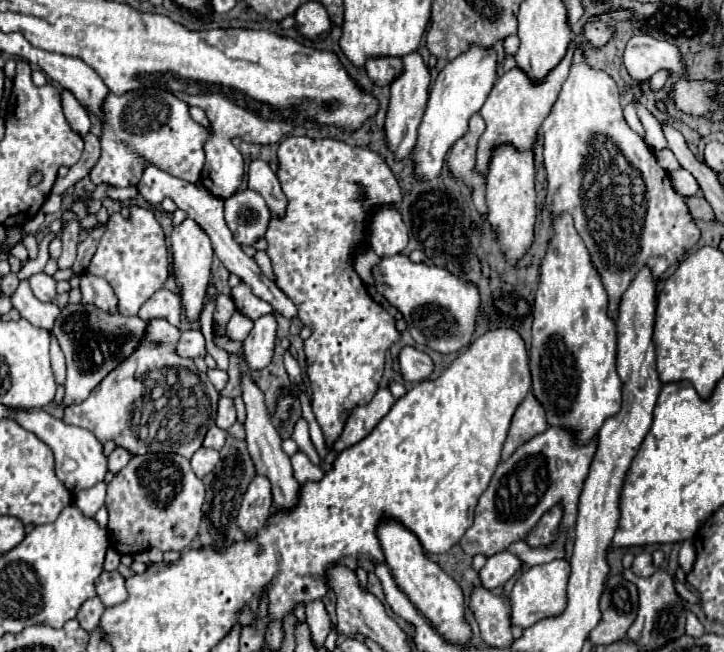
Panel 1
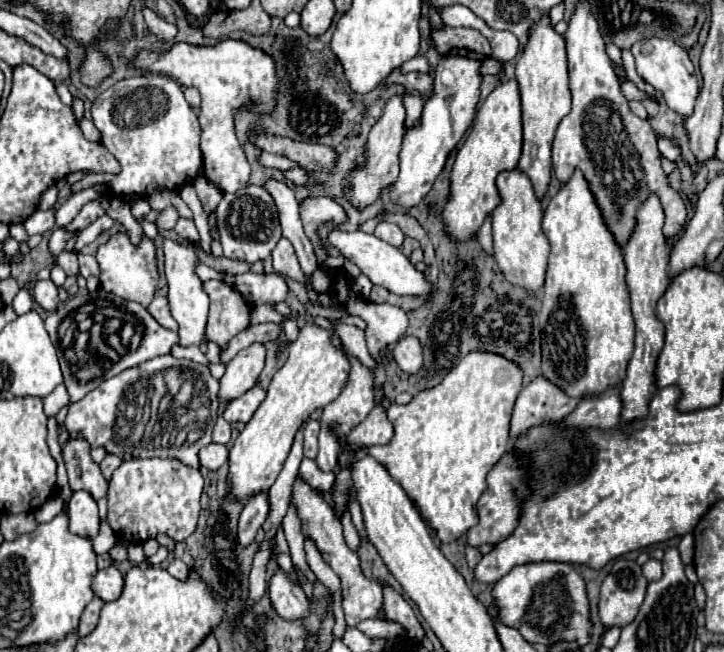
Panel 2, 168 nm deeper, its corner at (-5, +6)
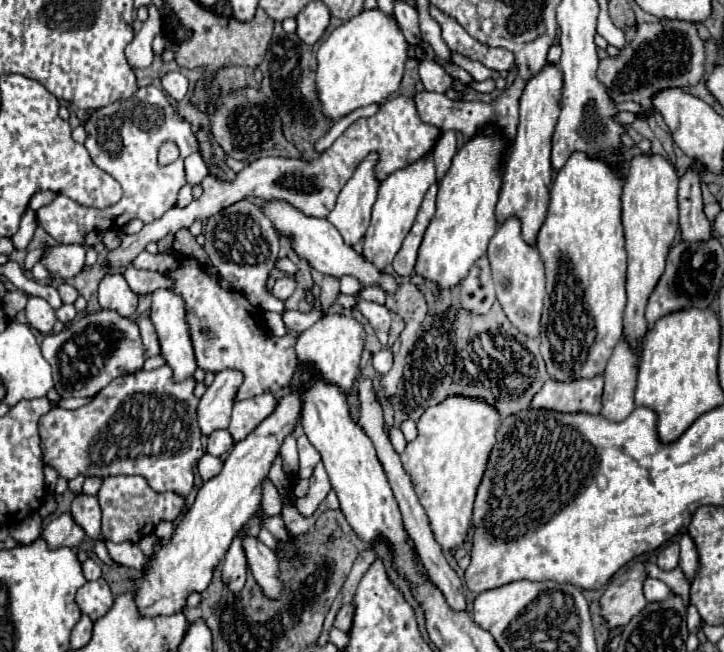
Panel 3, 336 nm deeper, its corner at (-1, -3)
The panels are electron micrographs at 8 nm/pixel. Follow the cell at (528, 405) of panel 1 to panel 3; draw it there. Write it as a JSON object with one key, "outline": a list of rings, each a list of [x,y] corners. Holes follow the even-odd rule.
{"outline":[[[602,374],[586,380],[558,382],[548,380],[534,396],[534,408],[548,408],[558,412],[588,412],[598,414],[602,410]]]}

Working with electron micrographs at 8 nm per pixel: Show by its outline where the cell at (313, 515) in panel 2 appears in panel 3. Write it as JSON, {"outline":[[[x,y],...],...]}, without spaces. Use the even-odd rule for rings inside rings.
{"outline":[[[348,604],[348,606],[342,606],[340,612],[336,614],[336,620],[334,620],[334,626],[340,628],[342,632],[348,632],[350,626],[352,626],[352,616],[354,616],[354,606]]]}

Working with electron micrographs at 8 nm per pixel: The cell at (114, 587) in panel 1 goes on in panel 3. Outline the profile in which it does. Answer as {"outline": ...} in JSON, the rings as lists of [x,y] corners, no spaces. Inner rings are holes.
{"outline":[[[100,578],[94,582],[86,582],[76,592],[76,604],[78,604],[82,614],[90,616],[90,620],[96,622],[98,618],[102,618],[112,608],[114,598],[112,598],[112,592],[110,592],[106,580]]]}

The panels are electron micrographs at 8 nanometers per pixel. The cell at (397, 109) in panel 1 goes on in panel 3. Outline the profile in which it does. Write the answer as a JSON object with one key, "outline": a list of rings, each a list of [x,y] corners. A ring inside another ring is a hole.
{"outline":[[[370,154],[358,164],[354,176],[342,188],[334,210],[328,214],[328,220],[338,228],[338,232],[350,246],[356,246],[356,242],[362,240],[370,224],[370,210],[380,186],[374,176],[376,160],[378,156]]]}

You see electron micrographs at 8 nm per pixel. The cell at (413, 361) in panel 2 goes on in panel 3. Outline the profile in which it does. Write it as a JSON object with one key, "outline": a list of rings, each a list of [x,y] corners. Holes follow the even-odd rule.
{"outline":[[[380,350],[372,354],[372,366],[378,374],[386,374],[392,368],[392,352],[390,350]]]}

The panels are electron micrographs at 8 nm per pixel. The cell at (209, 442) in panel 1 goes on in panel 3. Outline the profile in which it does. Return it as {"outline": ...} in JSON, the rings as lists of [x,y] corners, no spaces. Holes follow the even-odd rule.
{"outline":[[[214,430],[208,436],[208,444],[206,444],[206,452],[212,456],[222,456],[224,452],[228,452],[234,446],[234,438],[230,436],[228,430]]]}

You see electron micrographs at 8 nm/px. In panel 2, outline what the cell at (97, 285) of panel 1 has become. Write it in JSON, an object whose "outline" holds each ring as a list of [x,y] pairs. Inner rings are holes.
{"outline":[[[78,253],[78,261],[80,261],[80,275],[84,275],[84,277],[90,277],[90,275],[100,275],[100,271],[98,271],[98,261],[96,261],[96,257],[94,255],[82,255],[82,253]]]}

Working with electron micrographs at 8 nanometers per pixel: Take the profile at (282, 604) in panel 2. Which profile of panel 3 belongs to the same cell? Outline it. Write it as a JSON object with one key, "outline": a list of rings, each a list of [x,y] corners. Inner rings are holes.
{"outline":[[[246,534],[242,536],[242,548],[248,560],[248,568],[252,570],[256,582],[262,586],[268,598],[280,598],[282,584],[278,580],[278,558],[276,554],[262,544],[258,538]]]}

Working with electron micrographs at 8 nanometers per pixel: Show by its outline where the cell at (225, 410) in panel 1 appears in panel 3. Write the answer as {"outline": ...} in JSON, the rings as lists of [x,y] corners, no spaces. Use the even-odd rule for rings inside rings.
{"outline":[[[260,394],[242,402],[234,404],[234,412],[232,412],[232,420],[228,426],[228,432],[232,434],[232,438],[238,442],[242,438],[246,438],[262,420],[266,420],[274,408],[276,408],[276,398],[272,394]]]}

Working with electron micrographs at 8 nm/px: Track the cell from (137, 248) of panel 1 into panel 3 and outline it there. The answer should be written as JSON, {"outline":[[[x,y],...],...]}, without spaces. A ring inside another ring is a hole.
{"outline":[[[110,272],[106,274],[106,278],[100,282],[98,288],[98,300],[100,306],[106,310],[114,310],[120,316],[132,316],[136,306],[138,306],[138,296],[130,290],[130,286],[126,284],[124,276],[118,272]]]}

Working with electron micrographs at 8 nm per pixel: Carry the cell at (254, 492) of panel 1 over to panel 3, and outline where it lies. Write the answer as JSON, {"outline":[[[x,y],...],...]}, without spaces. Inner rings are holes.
{"outline":[[[240,536],[234,538],[234,542],[230,544],[222,564],[220,564],[220,572],[222,572],[222,582],[230,588],[230,592],[234,592],[234,596],[238,596],[238,592],[244,588],[246,582],[246,556],[240,544]]]}

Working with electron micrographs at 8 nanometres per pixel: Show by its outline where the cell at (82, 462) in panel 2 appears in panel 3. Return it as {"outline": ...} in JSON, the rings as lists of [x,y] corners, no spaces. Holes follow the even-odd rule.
{"outline":[[[78,494],[72,502],[72,516],[90,540],[100,538],[100,504],[96,496]]]}

